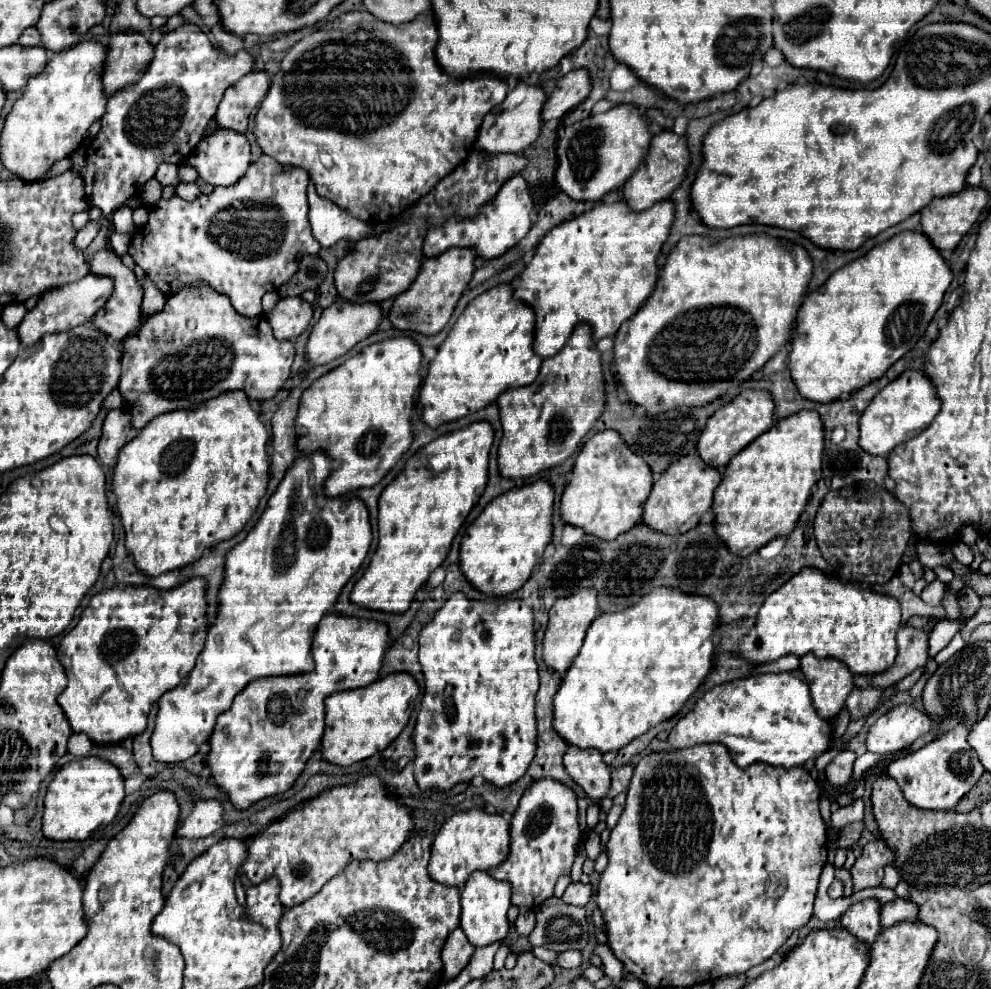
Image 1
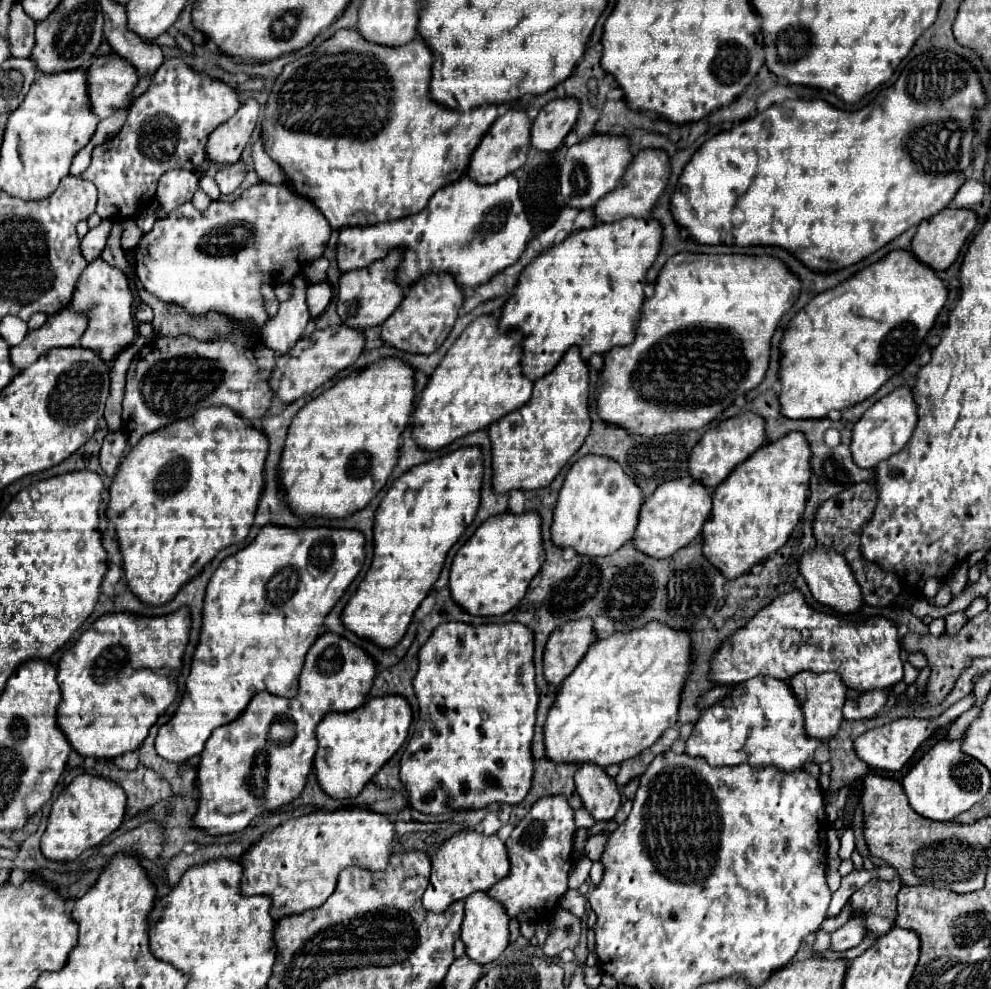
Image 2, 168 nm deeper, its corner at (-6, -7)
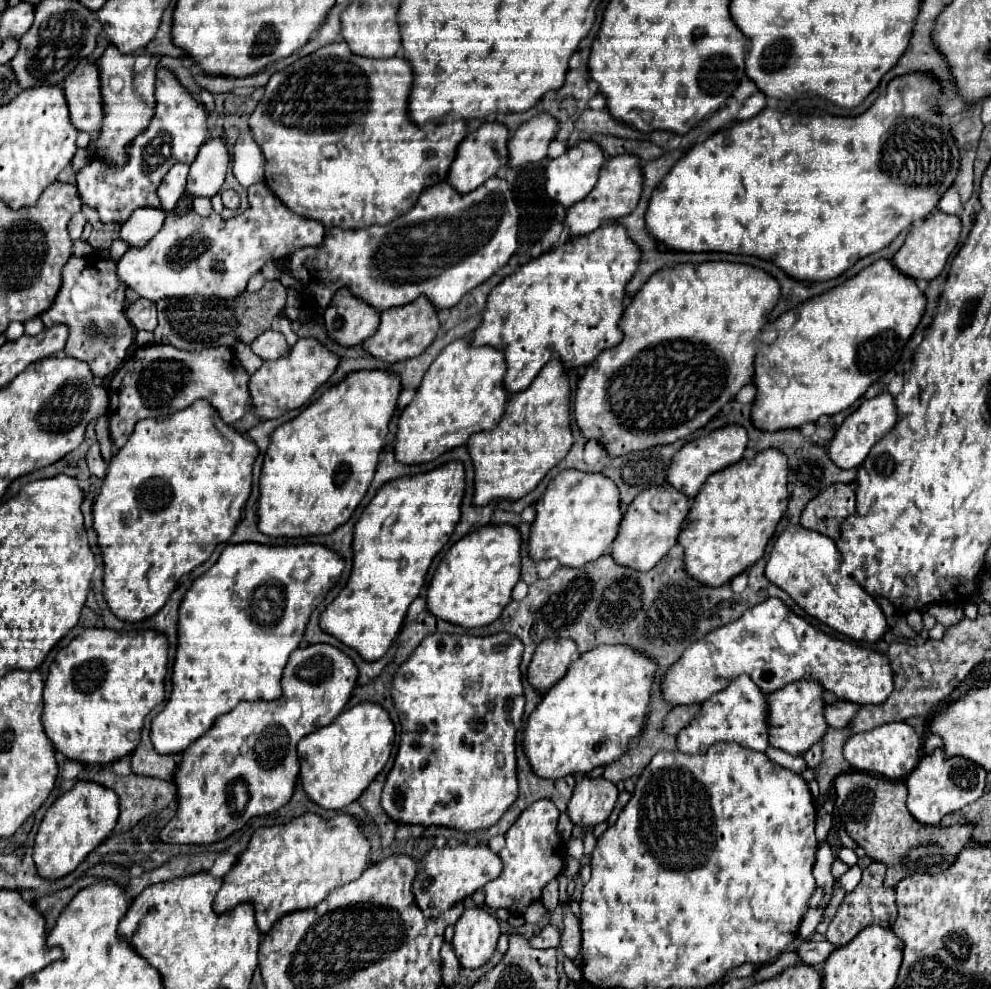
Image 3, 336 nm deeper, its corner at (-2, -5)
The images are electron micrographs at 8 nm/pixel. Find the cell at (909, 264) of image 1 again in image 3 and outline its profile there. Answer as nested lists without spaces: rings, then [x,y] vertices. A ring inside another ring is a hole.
[[[878,259],[874,261],[872,265],[868,265],[866,269],[862,269],[858,275],[850,277],[846,283],[818,295],[818,297],[812,297],[808,299],[806,303],[798,305],[794,311],[786,311],[782,313],[774,323],[770,323],[772,329],[778,329],[778,339],[776,343],[772,345],[760,345],[756,347],[756,359],[754,359],[754,387],[756,387],[756,397],[754,397],[754,405],[752,405],[752,425],[756,425],[756,429],[762,429],[762,431],[778,431],[778,429],[798,429],[802,423],[816,423],[822,415],[836,415],[844,409],[848,409],[858,397],[862,397],[866,393],[866,389],[878,381],[886,371],[890,371],[898,361],[900,361],[900,355],[904,351],[904,345],[908,341],[908,337],[912,335],[912,331],[916,329],[916,325],[920,323],[920,317],[926,309],[926,297],[924,293],[918,289],[916,281],[910,279],[910,277],[904,277],[902,273],[898,273],[898,269],[892,269],[892,263],[888,259]]]

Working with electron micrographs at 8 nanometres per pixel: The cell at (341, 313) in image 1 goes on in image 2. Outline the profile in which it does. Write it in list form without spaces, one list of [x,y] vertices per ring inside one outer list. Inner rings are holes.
[[[334,325],[322,331],[314,331],[310,337],[302,337],[286,355],[278,357],[274,373],[270,377],[270,387],[284,403],[292,403],[298,397],[312,393],[316,387],[332,379],[338,371],[350,367],[364,351],[364,345],[364,331],[350,331],[350,327]]]

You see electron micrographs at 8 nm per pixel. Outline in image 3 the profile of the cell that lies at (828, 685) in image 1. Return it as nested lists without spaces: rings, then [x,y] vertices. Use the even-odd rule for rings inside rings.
[[[796,681],[778,689],[778,693],[770,693],[766,697],[766,705],[770,705],[770,717],[766,717],[766,721],[770,723],[772,747],[782,749],[790,755],[802,755],[824,737],[828,725],[824,721],[822,693],[824,689],[814,681]]]

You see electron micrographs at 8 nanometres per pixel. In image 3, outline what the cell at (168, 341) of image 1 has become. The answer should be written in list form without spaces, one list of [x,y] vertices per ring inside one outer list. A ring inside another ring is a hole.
[[[158,343],[136,347],[124,365],[120,365],[108,389],[110,405],[106,417],[110,421],[114,449],[120,449],[128,441],[136,421],[176,413],[192,405],[196,399],[206,399],[218,411],[222,421],[232,425],[246,411],[250,411],[248,379],[248,373],[228,347],[204,351],[180,351],[176,347]]]

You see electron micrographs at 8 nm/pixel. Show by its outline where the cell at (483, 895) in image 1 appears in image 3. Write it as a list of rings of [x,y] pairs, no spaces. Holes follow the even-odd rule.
[[[466,909],[456,923],[452,947],[462,967],[478,969],[494,953],[500,937],[498,921],[482,909]]]

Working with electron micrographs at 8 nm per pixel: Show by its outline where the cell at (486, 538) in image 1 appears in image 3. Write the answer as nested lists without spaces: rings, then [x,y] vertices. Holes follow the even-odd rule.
[[[486,525],[462,537],[458,543],[454,543],[444,555],[444,559],[440,561],[440,565],[436,567],[432,581],[428,585],[428,591],[426,591],[428,613],[432,613],[436,619],[442,619],[466,629],[490,625],[492,621],[496,621],[502,609],[510,603],[512,589],[520,579],[520,543],[522,543],[520,533],[512,525]]]

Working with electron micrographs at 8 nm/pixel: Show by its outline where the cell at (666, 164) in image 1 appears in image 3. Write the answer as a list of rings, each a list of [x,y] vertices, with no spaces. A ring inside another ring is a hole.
[[[618,155],[618,157],[606,159],[606,163],[600,169],[598,183],[590,191],[590,195],[566,209],[564,225],[568,227],[570,237],[592,233],[602,223],[632,213],[636,209],[636,205],[638,205],[640,193],[642,193],[642,171],[638,167],[638,159],[634,155]]]

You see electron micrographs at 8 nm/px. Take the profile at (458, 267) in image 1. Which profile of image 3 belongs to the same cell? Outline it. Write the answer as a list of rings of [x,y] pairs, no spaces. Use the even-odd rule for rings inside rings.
[[[418,297],[416,301],[412,301],[408,305],[384,311],[380,315],[378,331],[372,337],[368,337],[362,343],[362,347],[376,359],[382,359],[386,363],[398,363],[398,361],[406,361],[406,359],[412,359],[412,357],[418,357],[420,353],[424,353],[426,347],[434,341],[438,329],[440,329],[440,323],[438,323],[436,309],[430,305],[430,301],[426,297]]]

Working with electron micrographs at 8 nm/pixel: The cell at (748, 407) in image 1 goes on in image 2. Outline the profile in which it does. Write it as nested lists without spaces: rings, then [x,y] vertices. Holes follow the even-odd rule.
[[[752,411],[742,413],[738,417],[730,417],[720,421],[716,427],[708,429],[702,439],[698,441],[698,445],[694,447],[692,455],[690,455],[690,475],[704,483],[710,489],[716,489],[734,467],[738,467],[740,463],[744,463],[756,449],[760,449],[766,443],[766,423],[762,423],[760,415],[754,415]]]

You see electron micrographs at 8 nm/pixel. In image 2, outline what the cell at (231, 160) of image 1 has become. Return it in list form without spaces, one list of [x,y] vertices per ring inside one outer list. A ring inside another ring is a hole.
[[[240,159],[238,163],[230,163],[230,167],[218,167],[214,173],[214,181],[218,183],[222,195],[232,195],[240,187],[246,175],[246,163]]]

